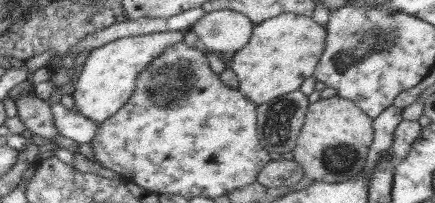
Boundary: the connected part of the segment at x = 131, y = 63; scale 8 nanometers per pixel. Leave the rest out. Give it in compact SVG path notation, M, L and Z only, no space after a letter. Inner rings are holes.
M187 30L153 32L146 35L130 36L112 40L99 48L94 48L84 62L83 69L71 96L79 114L101 124L114 116L121 106L131 98L137 88L137 76L155 58L159 58L167 48L183 41Z

